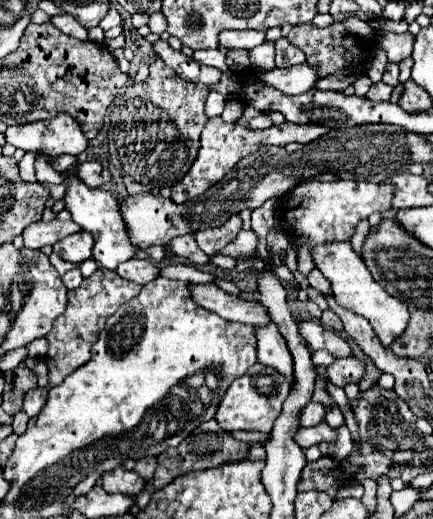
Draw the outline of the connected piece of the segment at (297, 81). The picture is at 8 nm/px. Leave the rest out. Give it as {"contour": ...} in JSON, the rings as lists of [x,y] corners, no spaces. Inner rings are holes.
{"contour":[[[301,64],[301,66],[293,66],[293,68],[285,68],[285,70],[275,68],[271,72],[261,74],[261,80],[265,84],[277,88],[279,92],[297,96],[297,94],[303,94],[313,88],[313,84],[317,82],[317,74],[315,74],[313,66]]]}

